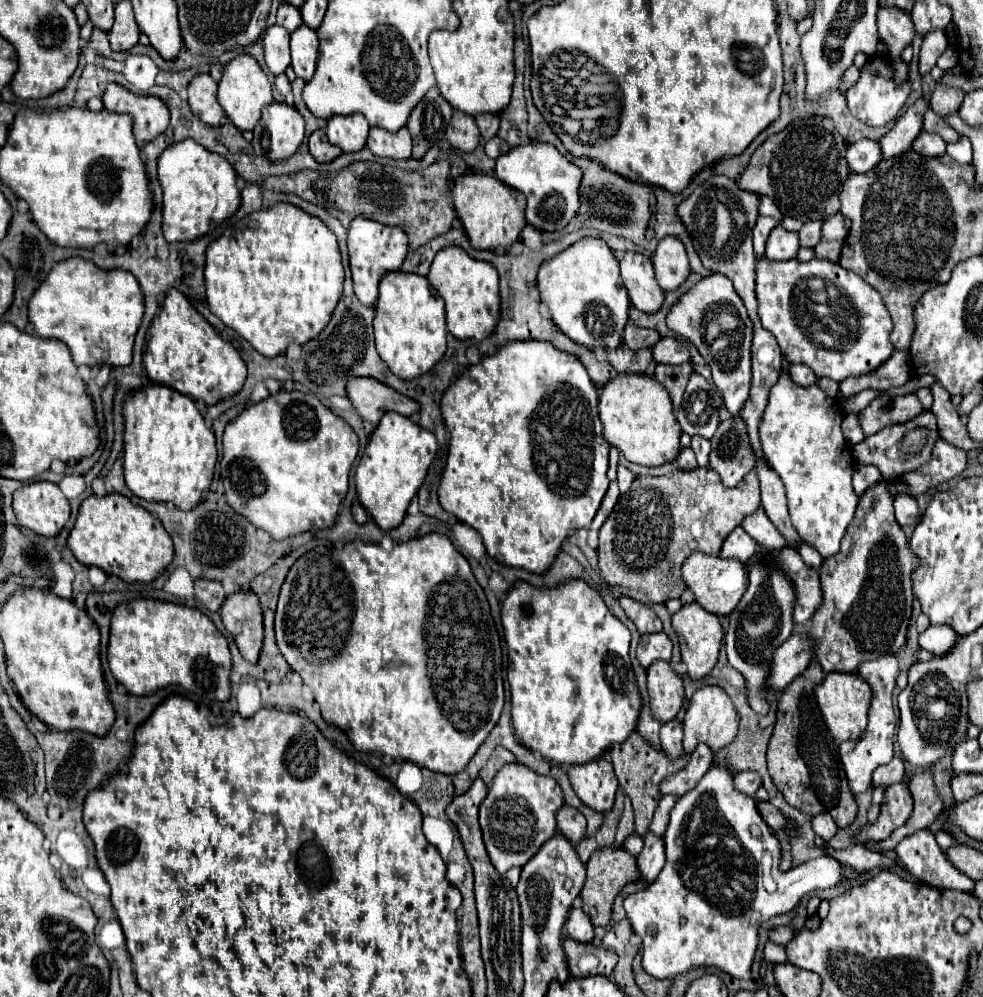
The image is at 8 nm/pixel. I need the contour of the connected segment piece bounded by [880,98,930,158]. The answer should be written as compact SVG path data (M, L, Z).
M918 98L892 126L892 130L880 138L880 146L882 146L882 156L884 158L892 158L898 156L902 152L906 152L912 142L916 140L916 136L922 132L922 118L924 112L930 108L930 102L924 98Z

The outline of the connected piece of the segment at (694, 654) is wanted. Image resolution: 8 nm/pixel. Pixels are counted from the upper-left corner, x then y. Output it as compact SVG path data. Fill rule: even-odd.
M684 604L682 610L678 610L672 616L672 626L678 632L680 640L680 652L682 652L682 662L686 664L686 672L692 680L702 680L712 672L712 668L718 662L718 650L722 642L722 624L720 618L708 610L704 610L700 604Z

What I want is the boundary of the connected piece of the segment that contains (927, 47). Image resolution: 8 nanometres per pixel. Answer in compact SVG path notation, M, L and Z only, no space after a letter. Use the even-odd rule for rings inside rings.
M932 30L928 36L924 36L920 48L920 74L928 74L936 66L936 60L946 48L948 48L948 38L944 30Z

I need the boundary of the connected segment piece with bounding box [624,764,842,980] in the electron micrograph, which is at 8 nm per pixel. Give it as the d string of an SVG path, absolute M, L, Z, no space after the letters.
M712 764L696 788L676 800L664 834L666 864L662 872L646 888L624 900L632 928L642 936L642 966L650 976L674 978L698 966L714 966L734 978L748 980L758 948L760 924L768 922L772 916L790 912L802 896L814 890L832 888L840 880L842 864L836 858L820 856L792 868L792 872L780 872L778 892L768 894L762 886L762 856L768 852L776 862L780 862L780 842L768 824L764 824L756 804L756 798L734 788L734 772L728 764Z

